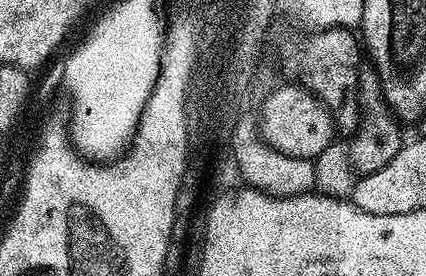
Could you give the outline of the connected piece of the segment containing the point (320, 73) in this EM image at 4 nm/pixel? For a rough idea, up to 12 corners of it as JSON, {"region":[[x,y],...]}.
{"region":[[350,29],[310,44],[307,89],[340,135],[359,129],[359,50]]}

